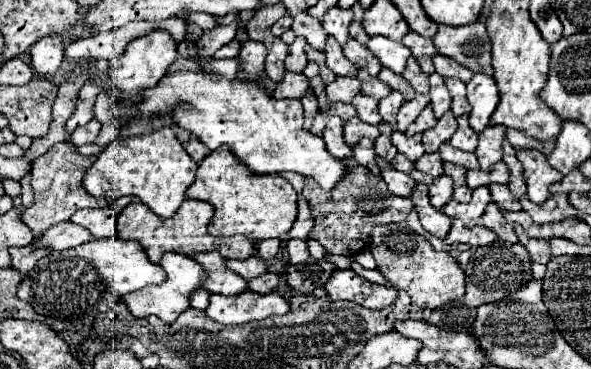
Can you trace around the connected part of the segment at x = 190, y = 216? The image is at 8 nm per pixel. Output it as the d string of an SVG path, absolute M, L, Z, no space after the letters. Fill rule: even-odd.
M189 198L183 200L181 208L171 218L159 218L141 202L131 202L117 216L117 236L123 240L137 240L151 262L159 262L165 252L181 252L181 254L193 256L199 252L217 250L221 252L223 258L233 258L233 260L247 260L253 256L255 244L245 236L237 236L237 238L211 236L207 232L207 224L211 218L213 218L213 206L201 200L189 200Z

